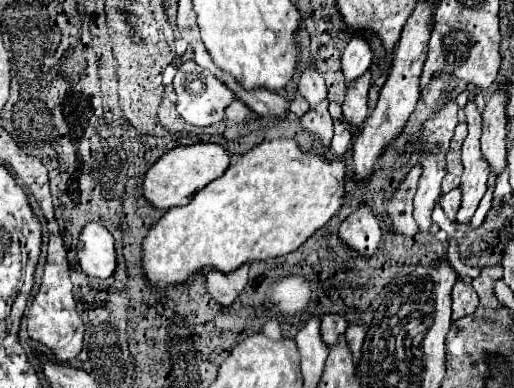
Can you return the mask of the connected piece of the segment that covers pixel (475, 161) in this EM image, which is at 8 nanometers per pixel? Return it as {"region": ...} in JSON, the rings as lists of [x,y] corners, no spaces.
{"region":[[[470,100],[464,108],[466,112],[466,124],[468,124],[468,138],[462,144],[462,208],[458,210],[458,222],[470,224],[472,214],[476,212],[484,192],[486,192],[486,180],[490,174],[490,168],[486,164],[486,158],[480,152],[480,136],[482,136],[482,114],[478,112],[474,100]]]}

